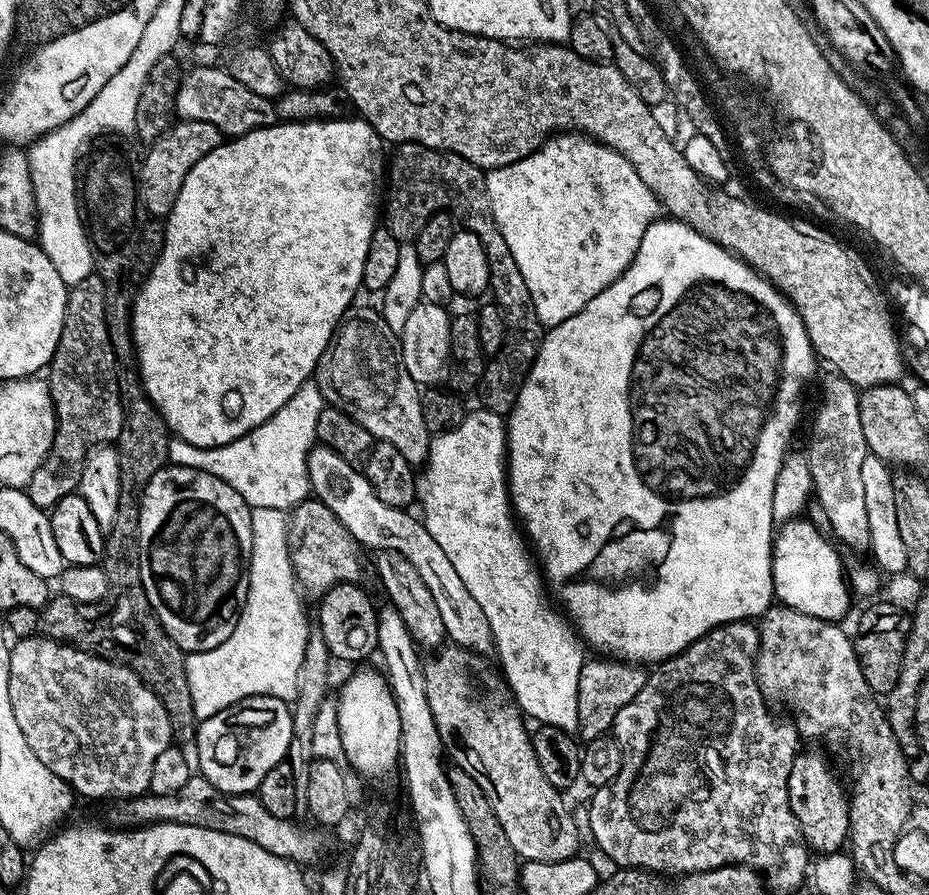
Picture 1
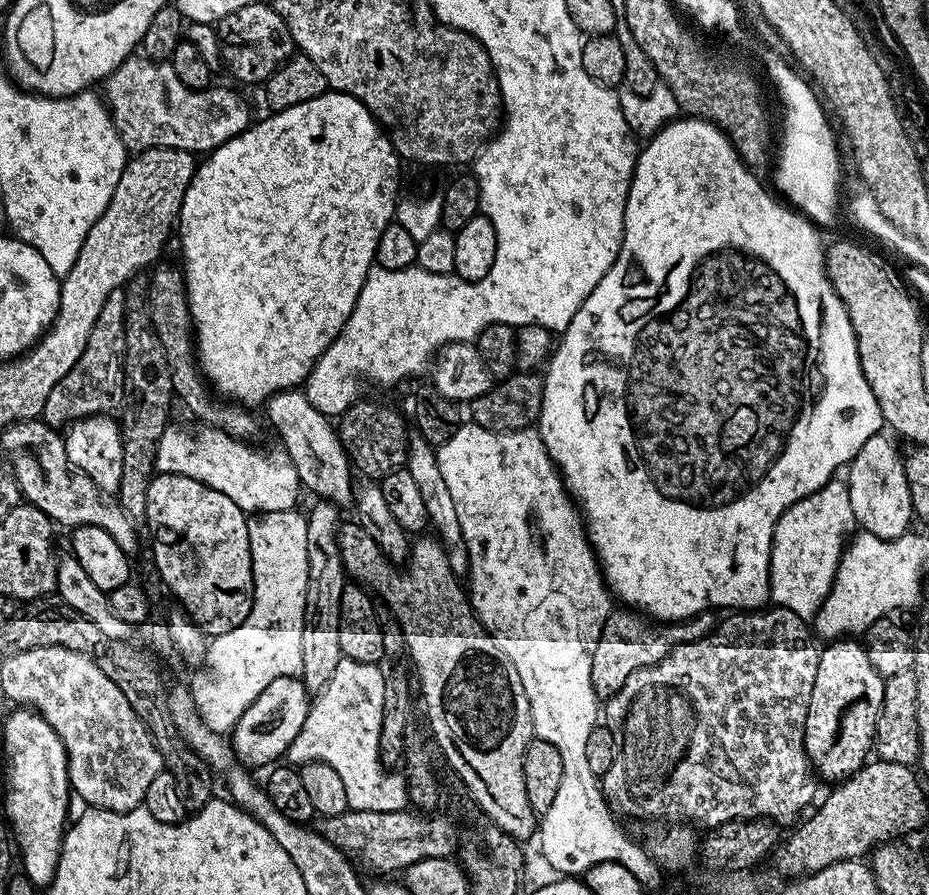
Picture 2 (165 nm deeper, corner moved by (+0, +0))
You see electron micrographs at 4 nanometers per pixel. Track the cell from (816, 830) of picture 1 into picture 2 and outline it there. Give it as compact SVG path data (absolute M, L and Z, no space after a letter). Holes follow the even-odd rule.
M841 638L825 643L820 648L818 674L814 674L814 686L810 690L810 710L806 710L804 749L809 764L821 777L824 775L826 779L832 780L831 782L843 781L863 768L873 755L876 727L884 697L884 681L885 677L880 676L878 670L874 670L868 652L859 639Z

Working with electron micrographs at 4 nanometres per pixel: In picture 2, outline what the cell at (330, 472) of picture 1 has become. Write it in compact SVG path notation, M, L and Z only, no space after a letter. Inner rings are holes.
M300 390L275 392L266 401L267 408L268 420L276 427L281 440L279 443L287 452L294 470L298 470L301 485L307 491L309 488L321 501L337 506L351 505L354 500L353 473L333 421L323 416Z

